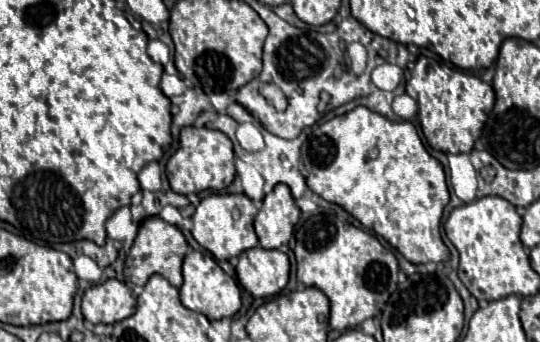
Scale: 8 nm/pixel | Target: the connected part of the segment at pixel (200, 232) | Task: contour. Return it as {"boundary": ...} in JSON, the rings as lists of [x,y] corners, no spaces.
{"boundary":[[[210,194],[196,206],[196,212],[192,216],[192,236],[200,246],[212,252],[216,260],[228,260],[244,250],[258,246],[258,238],[252,226],[256,214],[258,208],[246,194]]]}

